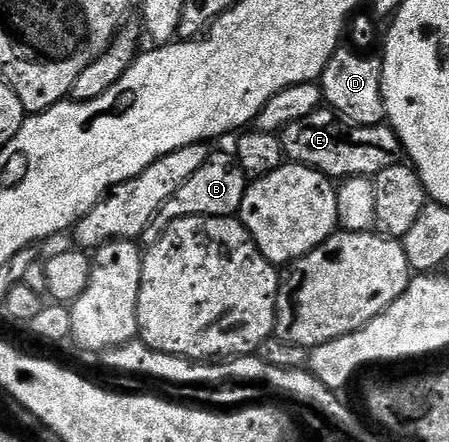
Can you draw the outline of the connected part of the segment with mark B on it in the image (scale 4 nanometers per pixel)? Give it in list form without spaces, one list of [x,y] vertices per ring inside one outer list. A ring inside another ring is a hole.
[[[212,151],[205,166],[201,166],[201,170],[197,170],[197,174],[193,174],[193,178],[189,178],[189,182],[185,182],[185,186],[181,186],[181,190],[177,190],[169,202],[165,202],[165,206],[161,206],[153,222],[143,231],[142,243],[150,246],[157,242],[170,224],[186,216],[235,216],[247,193],[248,183],[249,177],[230,151]]]

